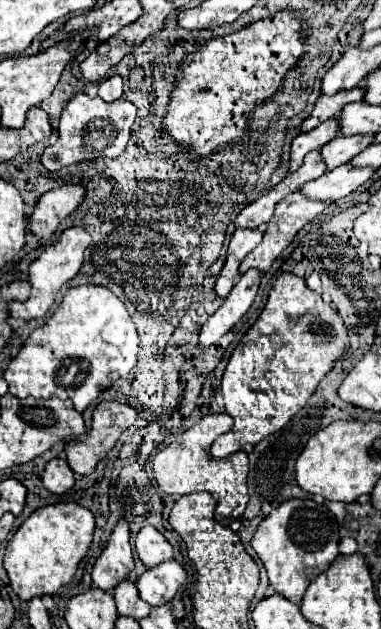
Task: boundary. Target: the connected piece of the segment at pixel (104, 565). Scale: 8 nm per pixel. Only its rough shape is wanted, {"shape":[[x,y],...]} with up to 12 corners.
{"shape":[[119,523],[93,565],[93,585],[113,591],[133,569],[129,527]]}

